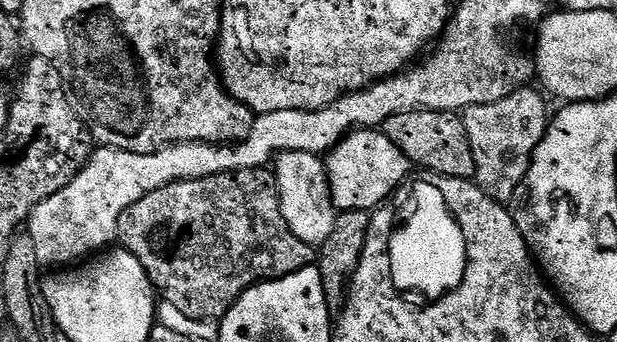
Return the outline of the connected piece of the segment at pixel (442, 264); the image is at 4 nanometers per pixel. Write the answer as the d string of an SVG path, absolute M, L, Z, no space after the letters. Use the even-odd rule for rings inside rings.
M416 185L416 195L408 195L410 203L414 206L412 219L408 225L398 233L394 241L394 251L392 251L392 265L389 272L392 275L394 289L422 289L428 295L436 295L460 279L462 273L462 239L448 217L448 199L442 193L442 189L436 185L436 189L428 185Z

